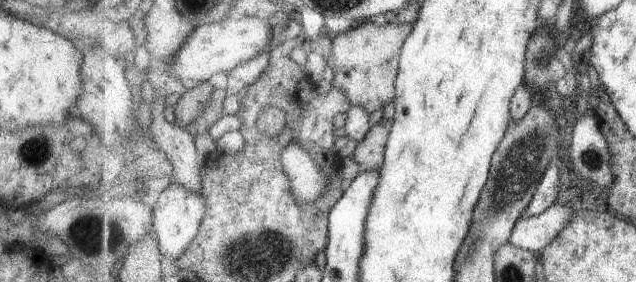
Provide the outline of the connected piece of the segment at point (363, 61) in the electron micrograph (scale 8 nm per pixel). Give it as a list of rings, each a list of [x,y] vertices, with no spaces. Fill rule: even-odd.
[[[374,19],[332,36],[329,66],[335,70],[333,85],[347,96],[351,106],[362,107],[371,113],[394,102],[403,46],[414,25],[397,20],[386,23]]]

